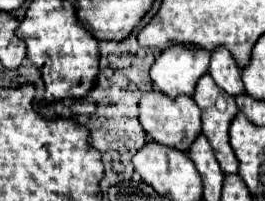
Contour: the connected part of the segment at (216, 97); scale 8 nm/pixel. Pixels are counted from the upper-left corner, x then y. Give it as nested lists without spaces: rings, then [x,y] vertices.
[[[203,75],[203,79],[199,79],[193,99],[201,109],[203,135],[211,143],[221,171],[225,175],[235,175],[239,171],[239,163],[229,145],[229,125],[239,111],[235,99],[219,89],[211,75]]]

